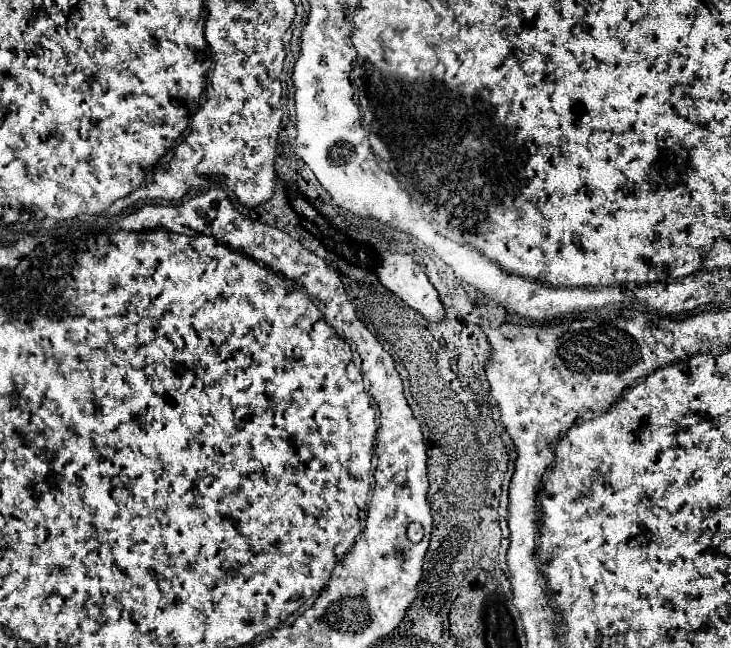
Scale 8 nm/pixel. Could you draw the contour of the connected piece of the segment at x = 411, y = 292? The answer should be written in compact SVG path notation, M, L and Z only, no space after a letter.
M384 253L376 265L380 283L398 295L406 305L420 311L428 321L440 321L444 315L436 289L428 281L422 265L408 253Z

